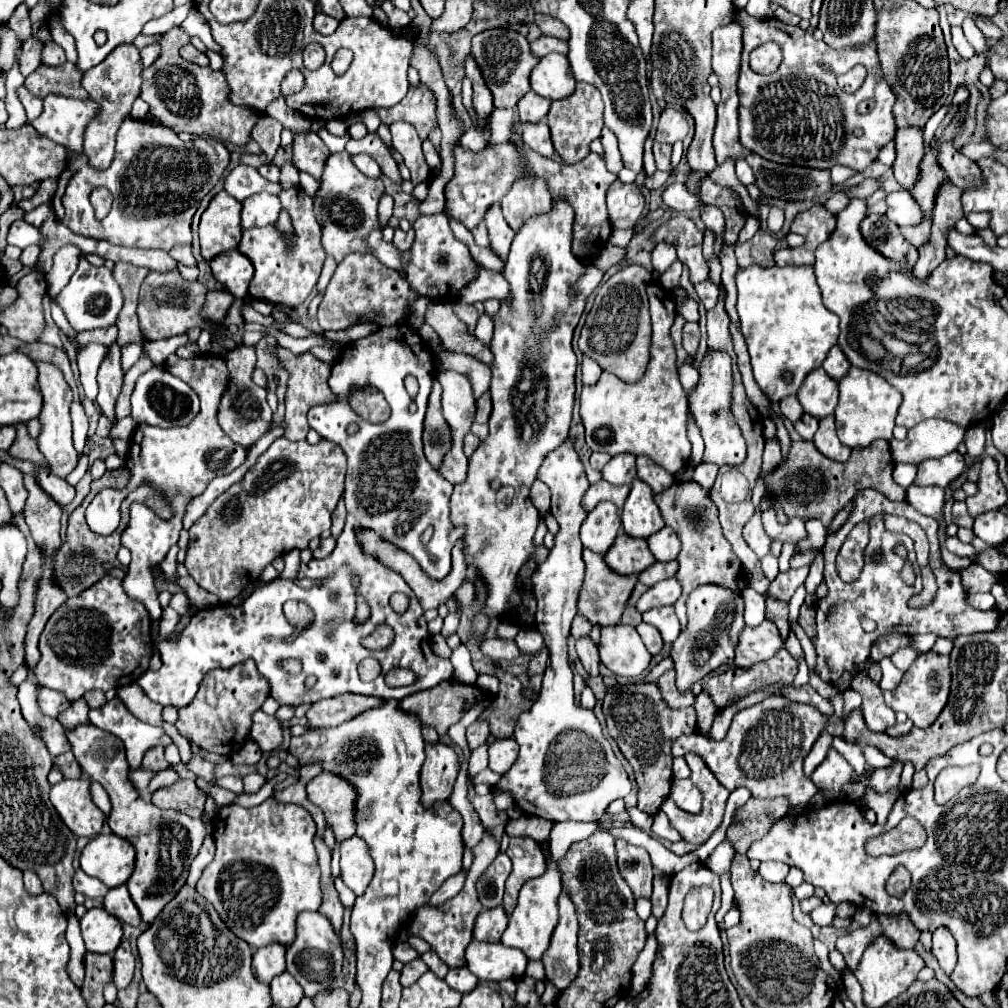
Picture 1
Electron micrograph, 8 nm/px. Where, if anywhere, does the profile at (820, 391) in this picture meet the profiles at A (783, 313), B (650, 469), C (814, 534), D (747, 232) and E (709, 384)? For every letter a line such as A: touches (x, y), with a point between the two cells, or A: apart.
A: touches (806, 377)
B: apart
C: apart
D: apart
E: apart

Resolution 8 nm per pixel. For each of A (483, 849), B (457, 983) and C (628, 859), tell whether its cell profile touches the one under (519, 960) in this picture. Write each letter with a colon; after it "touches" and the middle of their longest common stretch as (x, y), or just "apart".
A: touches (465, 950)
B: touches (473, 973)
C: apart

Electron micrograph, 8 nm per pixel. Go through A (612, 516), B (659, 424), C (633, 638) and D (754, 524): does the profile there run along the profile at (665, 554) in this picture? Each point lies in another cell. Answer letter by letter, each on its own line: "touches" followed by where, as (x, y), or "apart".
A: apart
B: apart
C: apart
D: apart

